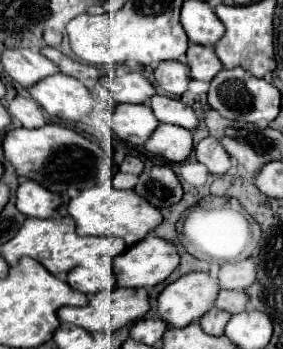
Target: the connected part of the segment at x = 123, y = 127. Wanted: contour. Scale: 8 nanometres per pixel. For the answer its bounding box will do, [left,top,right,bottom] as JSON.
[109,103,159,145]

